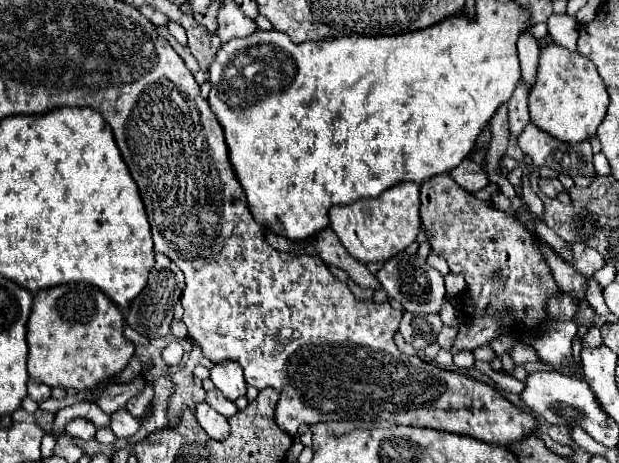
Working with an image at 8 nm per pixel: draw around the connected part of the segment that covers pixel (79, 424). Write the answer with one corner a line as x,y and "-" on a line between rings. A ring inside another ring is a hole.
76,417
76,419
72,419
72,421
66,423
66,433
70,437
74,437
74,439
94,439
96,427
94,427
92,421

